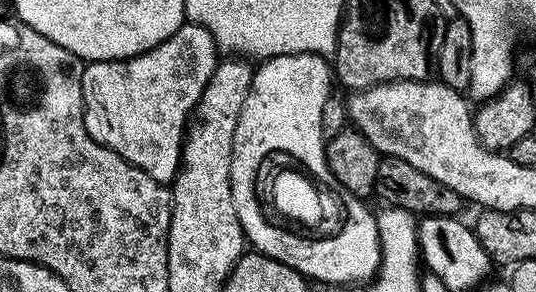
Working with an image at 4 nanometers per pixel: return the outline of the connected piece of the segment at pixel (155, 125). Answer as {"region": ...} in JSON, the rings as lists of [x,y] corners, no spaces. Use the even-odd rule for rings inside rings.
{"region":[[[190,22],[175,30],[167,42],[159,42],[159,46],[129,60],[94,60],[86,63],[81,69],[81,90],[87,134],[91,134],[95,142],[115,150],[115,154],[139,170],[151,174],[151,178],[162,182],[172,181],[181,166],[185,129],[218,63],[219,49],[213,36],[203,26]]]}

